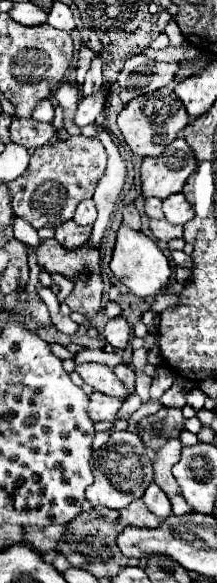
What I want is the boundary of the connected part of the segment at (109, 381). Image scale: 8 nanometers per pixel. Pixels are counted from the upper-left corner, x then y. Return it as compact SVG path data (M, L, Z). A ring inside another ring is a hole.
M79 364L77 374L85 380L85 384L89 384L93 390L115 396L119 400L127 400L129 392L123 386L123 382L119 378L115 378L113 370L109 366L103 364Z

